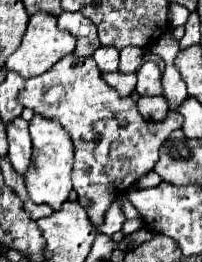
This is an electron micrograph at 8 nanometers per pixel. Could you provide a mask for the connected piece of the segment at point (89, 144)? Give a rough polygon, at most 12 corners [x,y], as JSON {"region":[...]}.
{"region":[[70,54],[20,102],[56,120],[74,190],[96,230],[182,126],[146,120]]}

